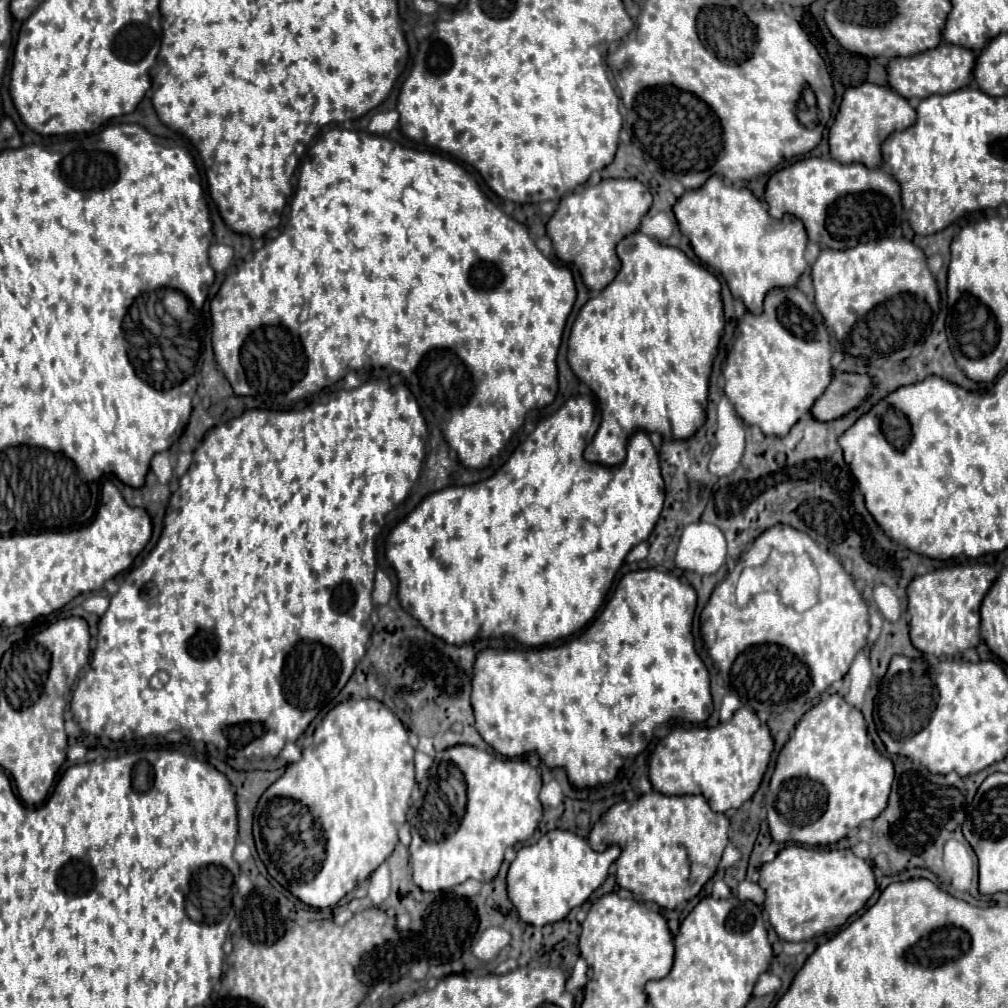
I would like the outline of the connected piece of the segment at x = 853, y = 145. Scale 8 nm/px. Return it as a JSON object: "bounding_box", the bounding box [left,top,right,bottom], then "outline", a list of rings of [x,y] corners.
{"bounding_box":[829,83,915,167],"outline":[[[861,83],[857,87],[849,87],[843,93],[839,111],[829,129],[829,153],[839,163],[863,163],[865,167],[881,165],[881,143],[891,135],[891,131],[903,131],[915,123],[915,109],[895,93],[891,87]]]}

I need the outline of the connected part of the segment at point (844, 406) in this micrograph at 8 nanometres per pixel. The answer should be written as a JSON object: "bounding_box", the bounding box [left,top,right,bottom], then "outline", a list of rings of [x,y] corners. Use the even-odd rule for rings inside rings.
{"bounding_box":[811,373,871,421],"outline":[[[833,373],[827,391],[813,403],[811,415],[817,421],[833,421],[843,417],[847,411],[863,403],[867,389],[871,389],[869,375],[857,373]]]}

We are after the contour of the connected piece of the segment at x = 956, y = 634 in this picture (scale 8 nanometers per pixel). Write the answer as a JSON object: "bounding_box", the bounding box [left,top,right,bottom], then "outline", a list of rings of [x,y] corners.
{"bounding_box":[907,565,997,657],"outline":[[[953,565],[935,569],[933,573],[919,575],[911,581],[911,587],[907,587],[907,611],[911,615],[909,619],[909,637],[915,649],[921,653],[929,653],[935,657],[955,657],[961,651],[973,649],[979,643],[979,605],[993,585],[997,573],[989,565]]]}

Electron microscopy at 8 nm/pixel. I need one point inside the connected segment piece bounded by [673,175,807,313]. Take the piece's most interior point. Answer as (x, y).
(730, 229)

